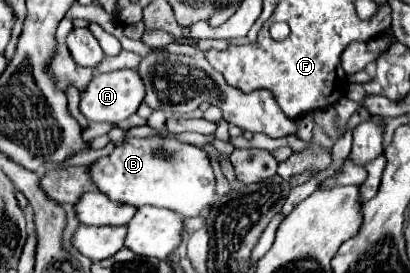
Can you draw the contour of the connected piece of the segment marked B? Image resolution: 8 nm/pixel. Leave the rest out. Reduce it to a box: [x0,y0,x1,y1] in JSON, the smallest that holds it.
[90,138,214,216]

